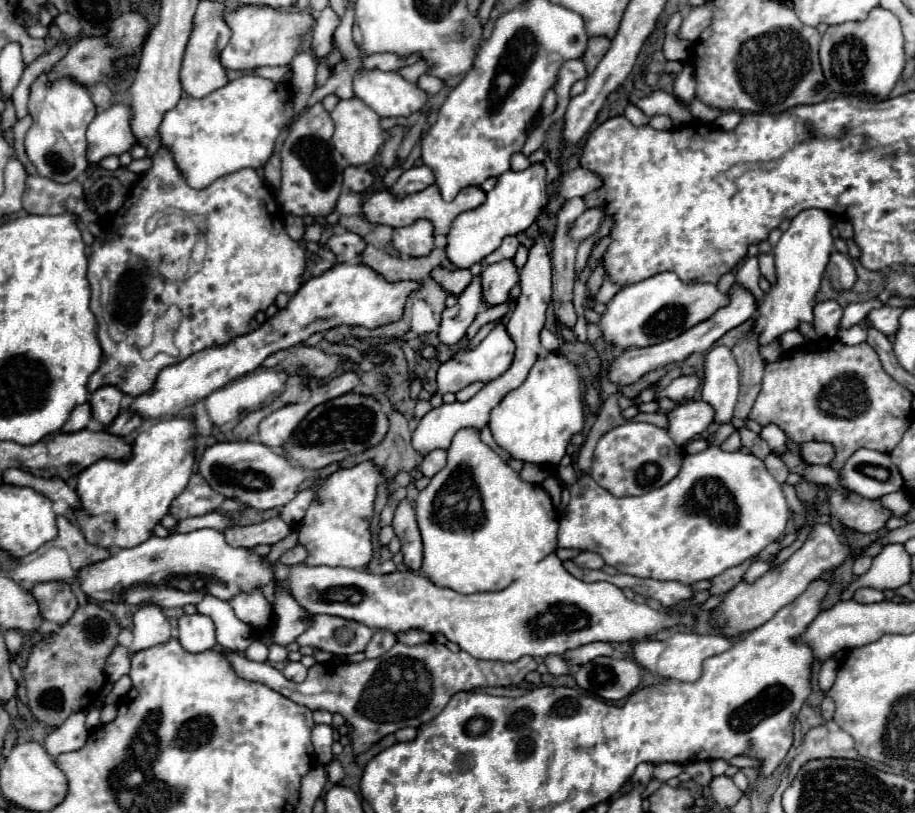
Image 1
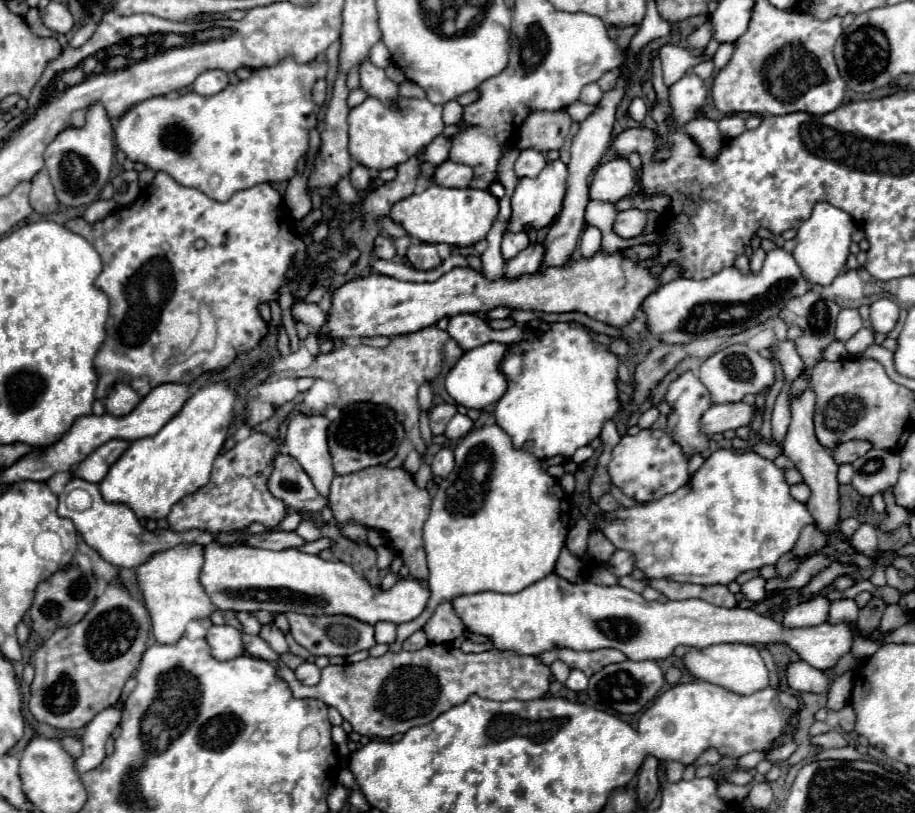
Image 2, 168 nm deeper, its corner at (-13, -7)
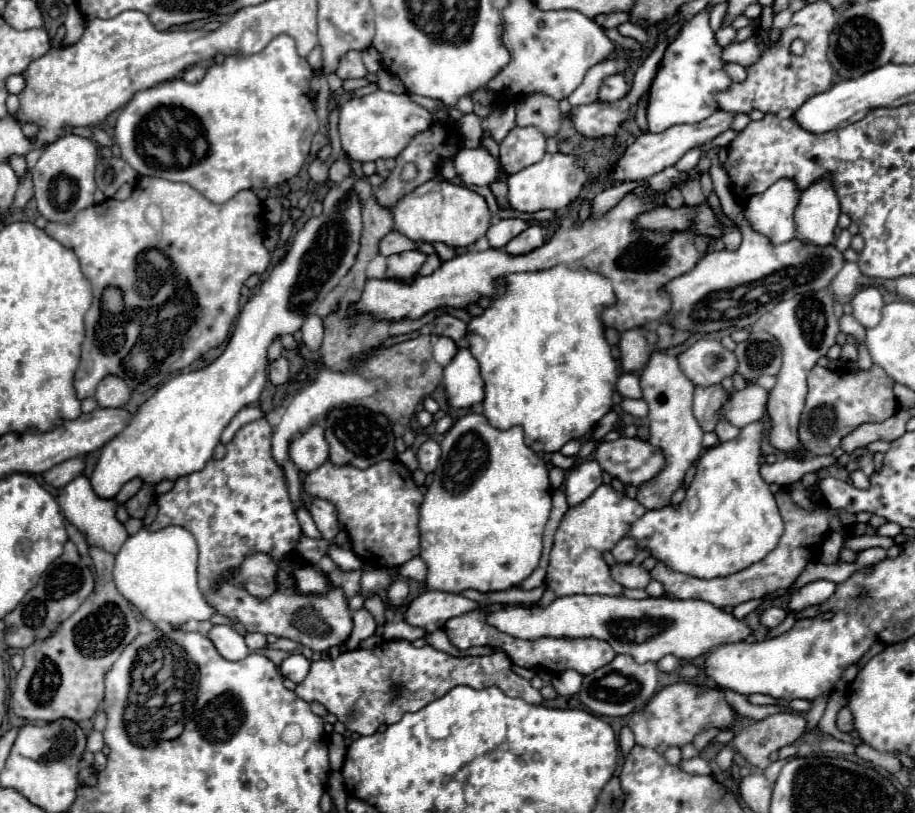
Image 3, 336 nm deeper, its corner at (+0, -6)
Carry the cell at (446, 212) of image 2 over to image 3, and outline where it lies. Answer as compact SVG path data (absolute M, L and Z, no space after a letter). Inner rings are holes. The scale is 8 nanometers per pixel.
M427 180L393 206L393 222L395 230L413 242L443 242L453 248L463 248L485 236L489 228L489 208L485 198L471 188L447 180Z

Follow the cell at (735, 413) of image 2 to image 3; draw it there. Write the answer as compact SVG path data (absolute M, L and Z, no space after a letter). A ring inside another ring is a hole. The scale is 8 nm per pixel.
M749 384L745 390L735 392L723 406L723 414L721 414L721 422L729 422L737 428L743 428L751 422L761 420L761 416L765 414L765 404L767 404L767 390Z

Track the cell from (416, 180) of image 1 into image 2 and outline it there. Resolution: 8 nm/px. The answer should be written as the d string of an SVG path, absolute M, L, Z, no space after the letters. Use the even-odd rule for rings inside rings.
M444 161L434 173L436 185L444 185L444 187L464 189L472 183L472 179L474 179L474 169L472 167L452 163L452 161Z

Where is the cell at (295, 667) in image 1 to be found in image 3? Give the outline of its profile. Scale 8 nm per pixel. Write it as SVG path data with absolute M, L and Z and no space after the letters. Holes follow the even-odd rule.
M291 654L287 660L283 660L279 670L285 678L289 678L293 682L301 682L307 676L309 666L311 666L311 662L303 654Z

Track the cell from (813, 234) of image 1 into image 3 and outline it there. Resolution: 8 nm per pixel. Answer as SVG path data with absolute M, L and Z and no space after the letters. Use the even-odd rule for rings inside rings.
M829 178L811 184L801 194L795 210L795 238L801 242L815 242L815 246L833 244L839 214L839 200Z

